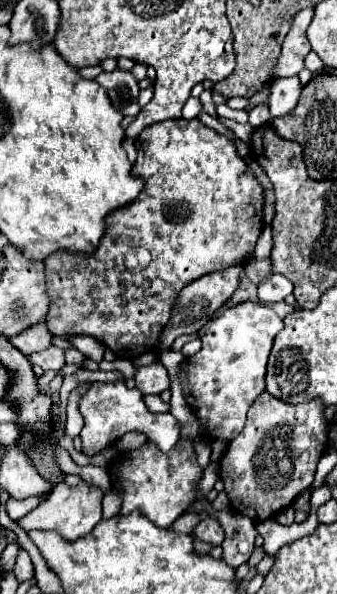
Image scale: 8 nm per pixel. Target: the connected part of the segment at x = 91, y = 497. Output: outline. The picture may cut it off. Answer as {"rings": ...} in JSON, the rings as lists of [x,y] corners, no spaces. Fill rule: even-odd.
{"rings":[[[60,482],[58,486],[52,488],[52,492],[48,494],[46,500],[42,500],[38,504],[38,508],[34,508],[30,514],[22,516],[20,520],[16,520],[16,524],[22,530],[54,530],[58,532],[66,542],[74,542],[86,534],[92,532],[92,528],[102,520],[102,492],[98,488],[88,486],[86,482],[80,482],[78,486],[70,488],[64,482]]]}

